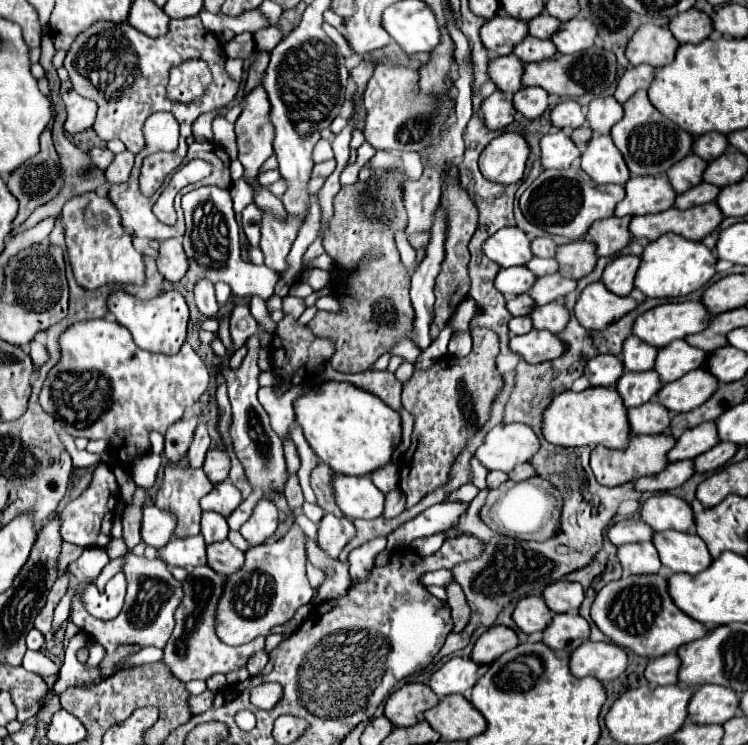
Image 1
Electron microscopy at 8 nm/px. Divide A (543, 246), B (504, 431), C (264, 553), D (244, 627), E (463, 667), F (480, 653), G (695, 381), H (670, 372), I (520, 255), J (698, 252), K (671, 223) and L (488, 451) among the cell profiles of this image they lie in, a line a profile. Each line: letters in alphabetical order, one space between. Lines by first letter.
A
B L
C D
E
F
G
H
I
J
K

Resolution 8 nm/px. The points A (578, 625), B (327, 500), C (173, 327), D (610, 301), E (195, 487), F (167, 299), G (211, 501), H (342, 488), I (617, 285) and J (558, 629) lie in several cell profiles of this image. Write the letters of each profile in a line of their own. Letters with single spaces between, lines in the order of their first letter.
A J
B
C F
D
E
G
H
I

